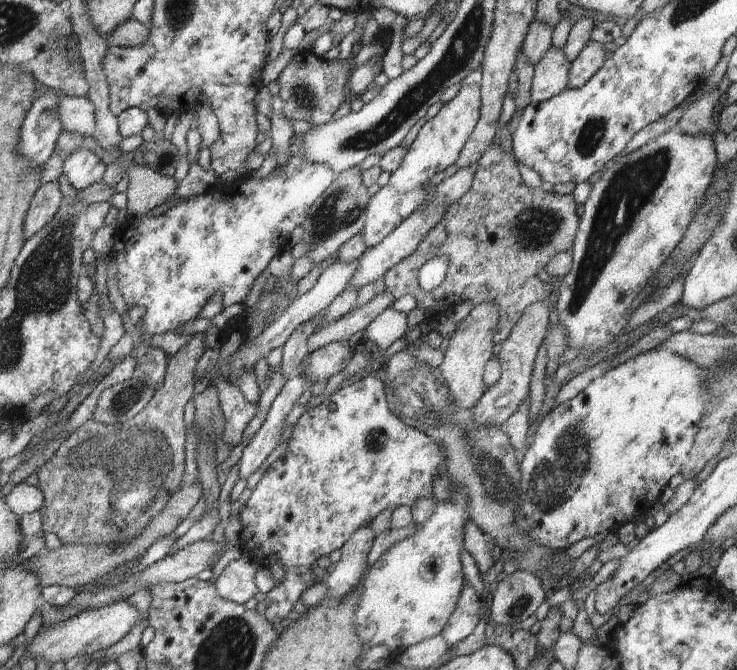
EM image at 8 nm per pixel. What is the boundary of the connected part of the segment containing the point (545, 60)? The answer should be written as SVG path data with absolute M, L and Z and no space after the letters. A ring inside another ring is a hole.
M551 46L535 64L531 84L531 102L546 102L568 89L568 74L572 62L564 56L562 48Z

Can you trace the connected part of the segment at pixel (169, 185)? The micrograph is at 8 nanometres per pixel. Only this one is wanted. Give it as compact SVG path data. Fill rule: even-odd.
M136 161L126 168L126 179L123 183L123 189L127 194L127 214L129 218L138 220L141 216L149 213L151 210L163 208L166 206L166 198L172 198L179 182L174 177L164 176L160 172L152 170L148 165L138 165Z

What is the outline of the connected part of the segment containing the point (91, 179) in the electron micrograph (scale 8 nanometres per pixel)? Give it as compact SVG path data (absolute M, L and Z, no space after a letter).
M80 148L64 159L63 173L68 182L81 191L96 182L101 182L102 177L108 173L108 168L100 160L100 156Z

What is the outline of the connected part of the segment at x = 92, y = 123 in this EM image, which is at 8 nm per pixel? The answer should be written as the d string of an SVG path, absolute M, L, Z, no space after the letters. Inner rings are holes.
M58 97L58 117L62 128L70 134L92 137L96 128L96 114L92 102L87 98Z

